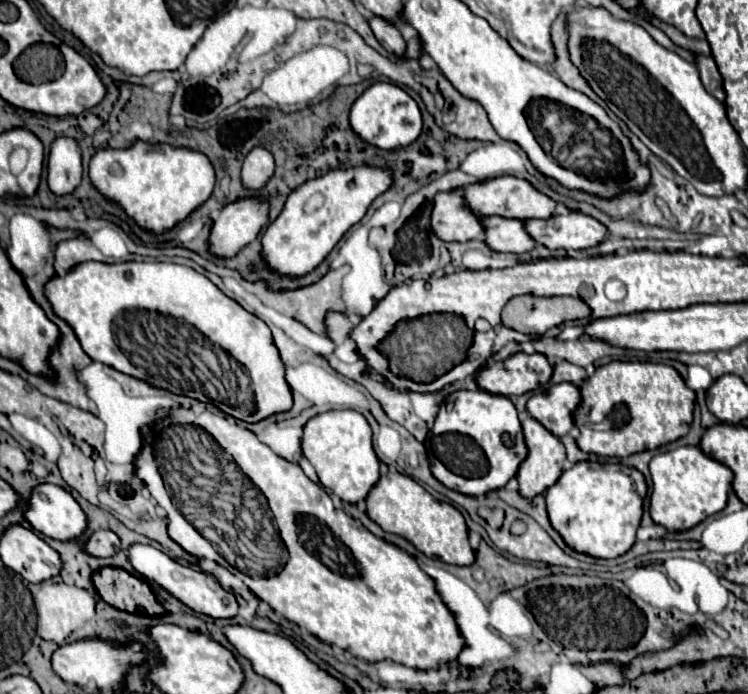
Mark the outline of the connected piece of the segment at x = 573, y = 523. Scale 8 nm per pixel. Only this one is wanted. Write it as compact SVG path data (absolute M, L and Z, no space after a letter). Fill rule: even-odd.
M578 462L564 470L544 496L552 528L572 550L594 558L616 558L628 552L636 540L646 480L636 468L624 464Z

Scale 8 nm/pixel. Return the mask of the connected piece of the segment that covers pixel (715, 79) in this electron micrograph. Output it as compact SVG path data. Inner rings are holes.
M698 56L698 62L696 62L698 70L700 70L700 78L702 78L702 84L704 88L718 100L724 100L724 86L722 86L722 80L720 80L720 72L716 68L716 62L714 58L706 58L706 56Z

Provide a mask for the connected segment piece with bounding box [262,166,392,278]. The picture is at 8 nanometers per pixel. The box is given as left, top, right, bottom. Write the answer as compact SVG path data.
M374 166L330 170L320 178L304 182L288 196L282 214L266 228L262 236L262 260L278 276L306 276L324 262L342 236L362 220L370 202L386 192L390 184L392 170Z

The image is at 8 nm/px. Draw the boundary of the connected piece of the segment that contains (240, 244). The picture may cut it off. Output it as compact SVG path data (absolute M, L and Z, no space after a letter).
M246 198L236 200L224 206L214 218L210 236L208 236L208 250L216 258L232 258L236 256L246 244L250 244L260 228L268 220L268 202L262 198Z

